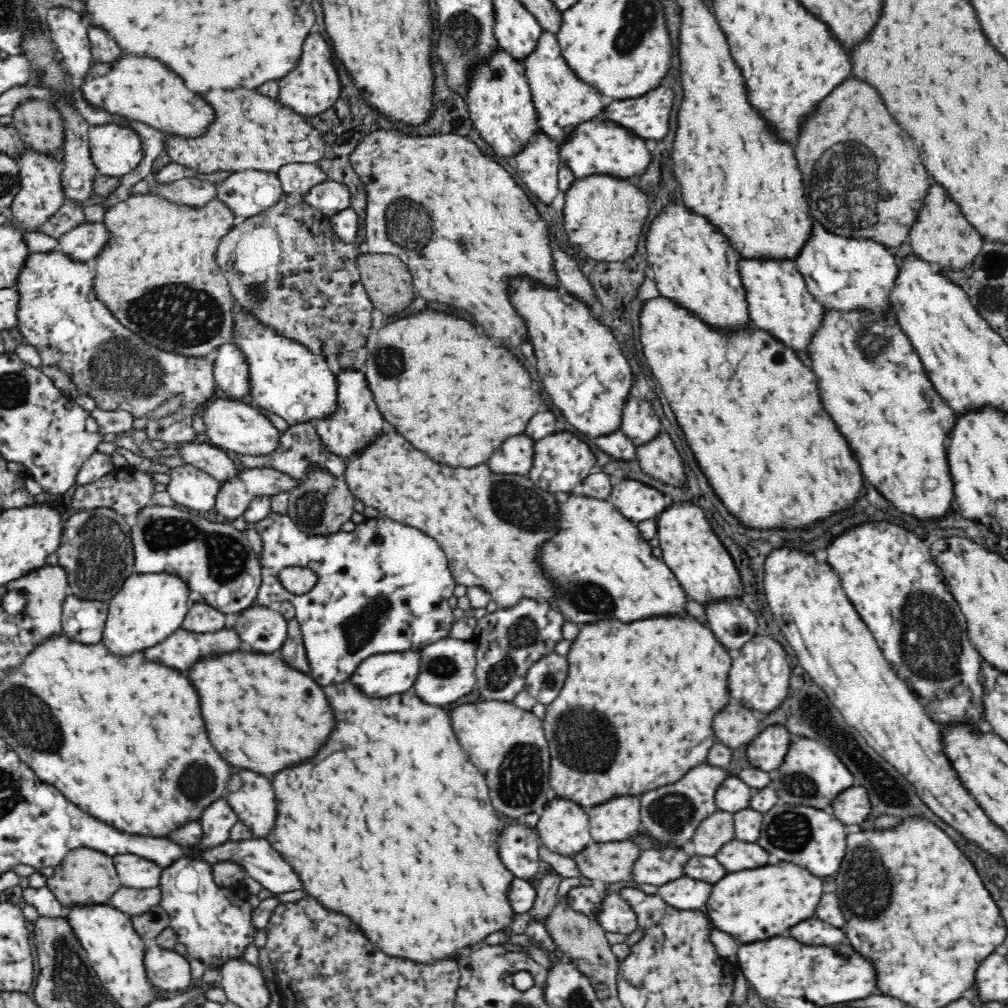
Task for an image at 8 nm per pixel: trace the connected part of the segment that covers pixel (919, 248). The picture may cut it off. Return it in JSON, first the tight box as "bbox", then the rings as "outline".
{"bbox":[910,184,982,272],"outline":[[[930,184],[928,194],[924,198],[922,210],[918,210],[918,218],[914,226],[910,228],[910,244],[913,251],[928,260],[938,264],[941,268],[948,268],[952,272],[974,260],[976,254],[982,248],[982,236],[976,232],[976,228],[966,220],[966,216],[960,212],[960,206],[948,196],[946,188],[942,184]]]}

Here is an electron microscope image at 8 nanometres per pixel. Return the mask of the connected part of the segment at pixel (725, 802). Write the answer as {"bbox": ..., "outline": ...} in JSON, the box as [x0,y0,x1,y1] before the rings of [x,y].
{"bbox":[717,776,757,812],"outline":[[[730,776],[722,783],[720,790],[717,792],[717,806],[722,811],[738,812],[751,806],[752,795],[757,791],[756,788],[746,784],[739,776]]]}

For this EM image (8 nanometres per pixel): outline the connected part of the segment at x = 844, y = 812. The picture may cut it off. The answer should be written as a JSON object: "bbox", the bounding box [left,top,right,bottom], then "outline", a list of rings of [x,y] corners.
{"bbox":[831,788,872,825],"outline":[[[849,788],[832,804],[831,811],[843,825],[862,824],[872,814],[872,800],[864,788]]]}

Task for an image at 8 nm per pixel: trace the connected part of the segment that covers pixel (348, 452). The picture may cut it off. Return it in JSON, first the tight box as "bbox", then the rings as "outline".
{"bbox":[316,370,384,461],"outline":[[[345,370],[337,376],[338,394],[340,405],[337,415],[332,419],[316,422],[316,430],[319,438],[319,446],[325,454],[330,454],[335,458],[351,461],[361,458],[369,450],[368,444],[376,443],[378,436],[384,434],[384,418],[378,412],[372,392],[367,387],[365,376],[361,372]]]}

